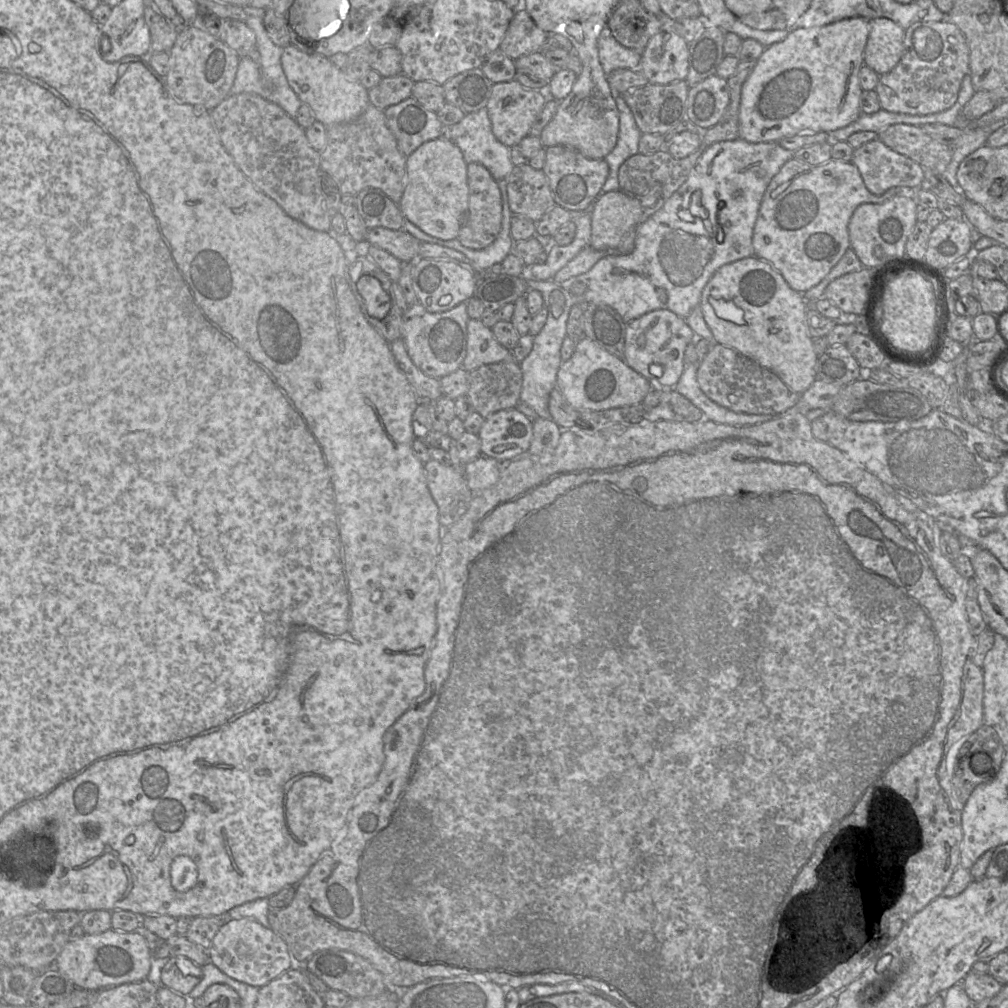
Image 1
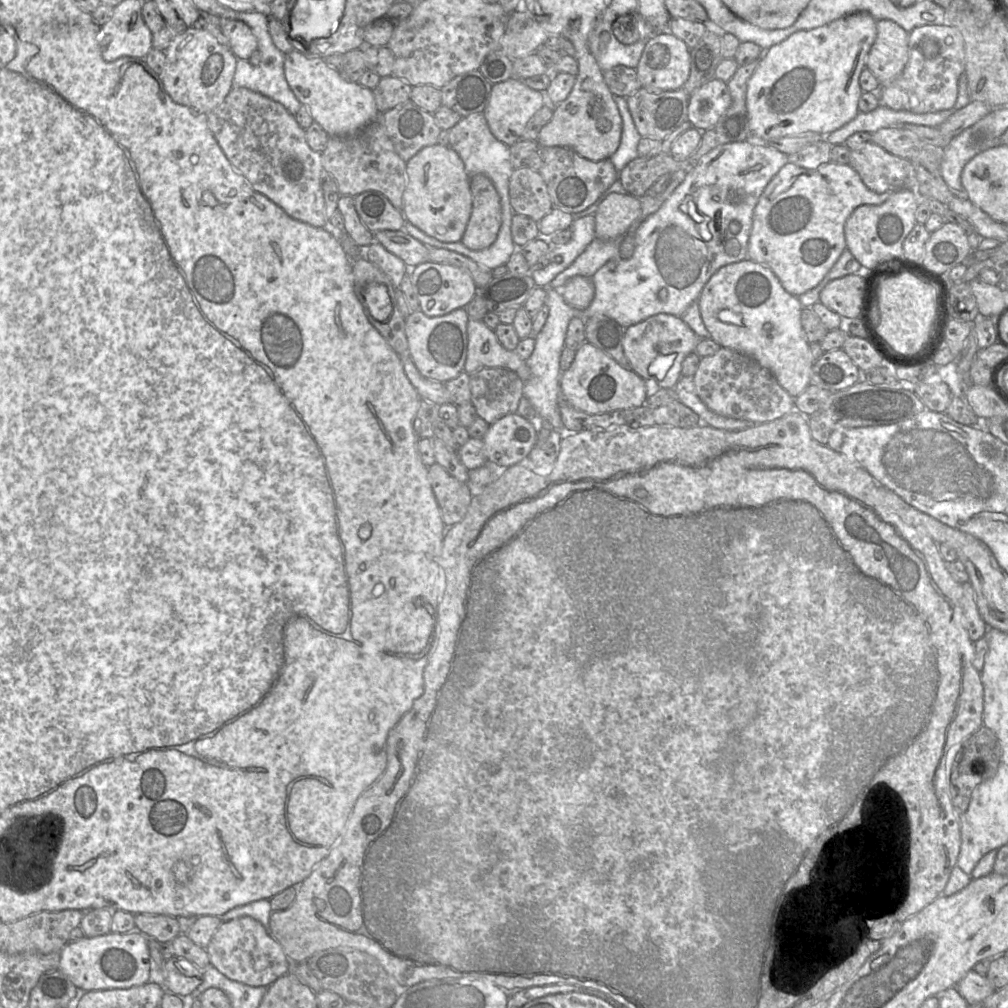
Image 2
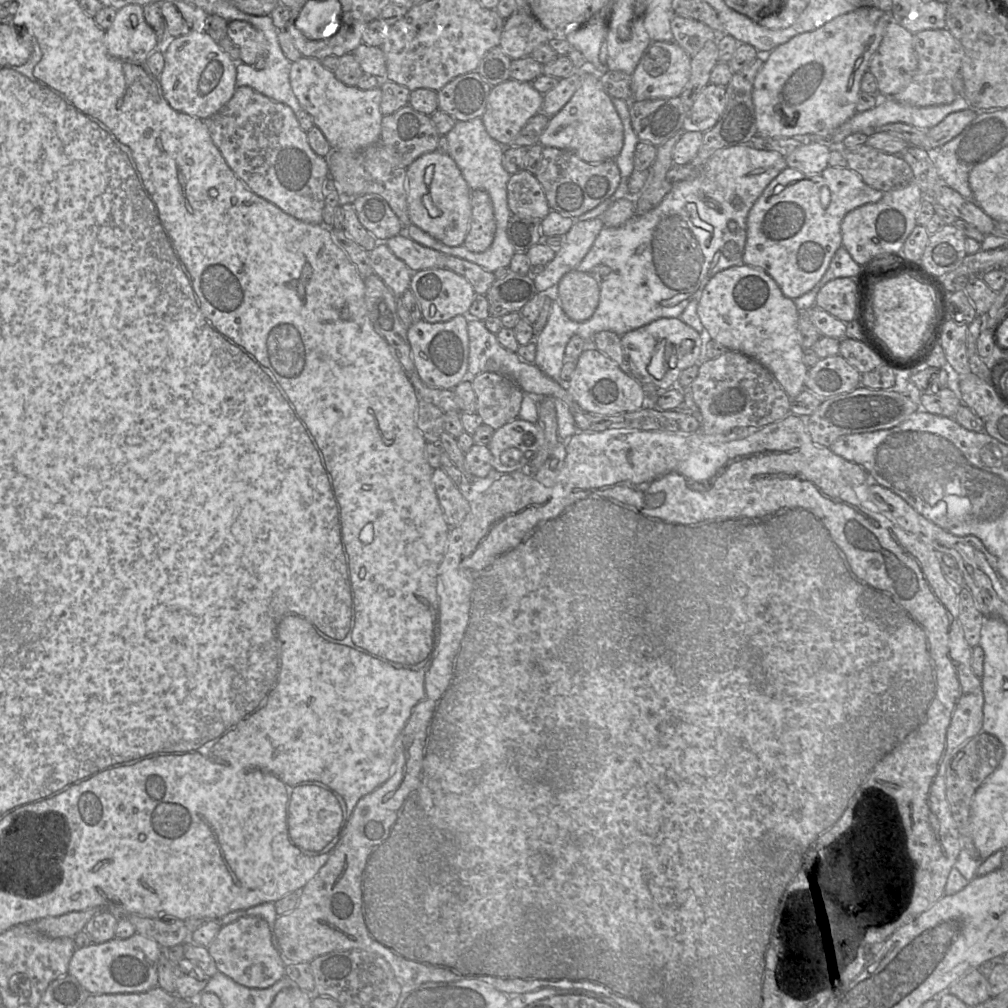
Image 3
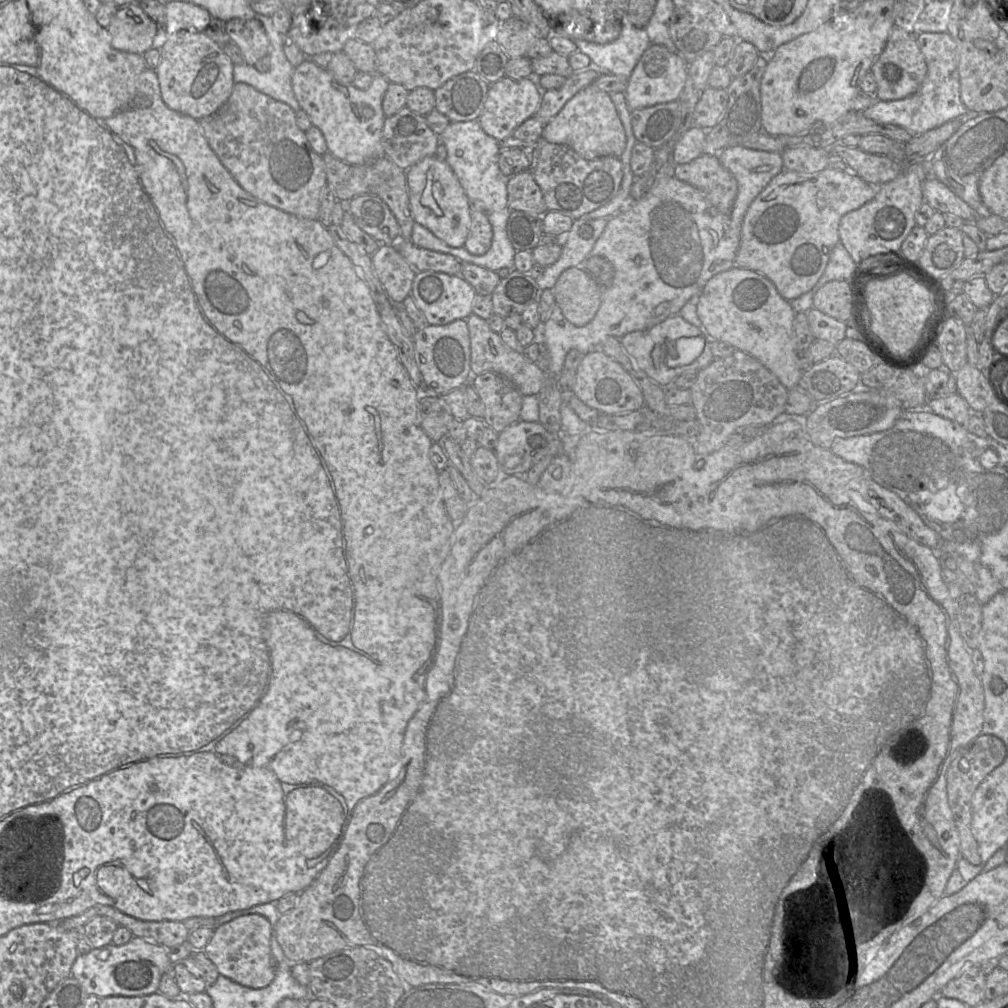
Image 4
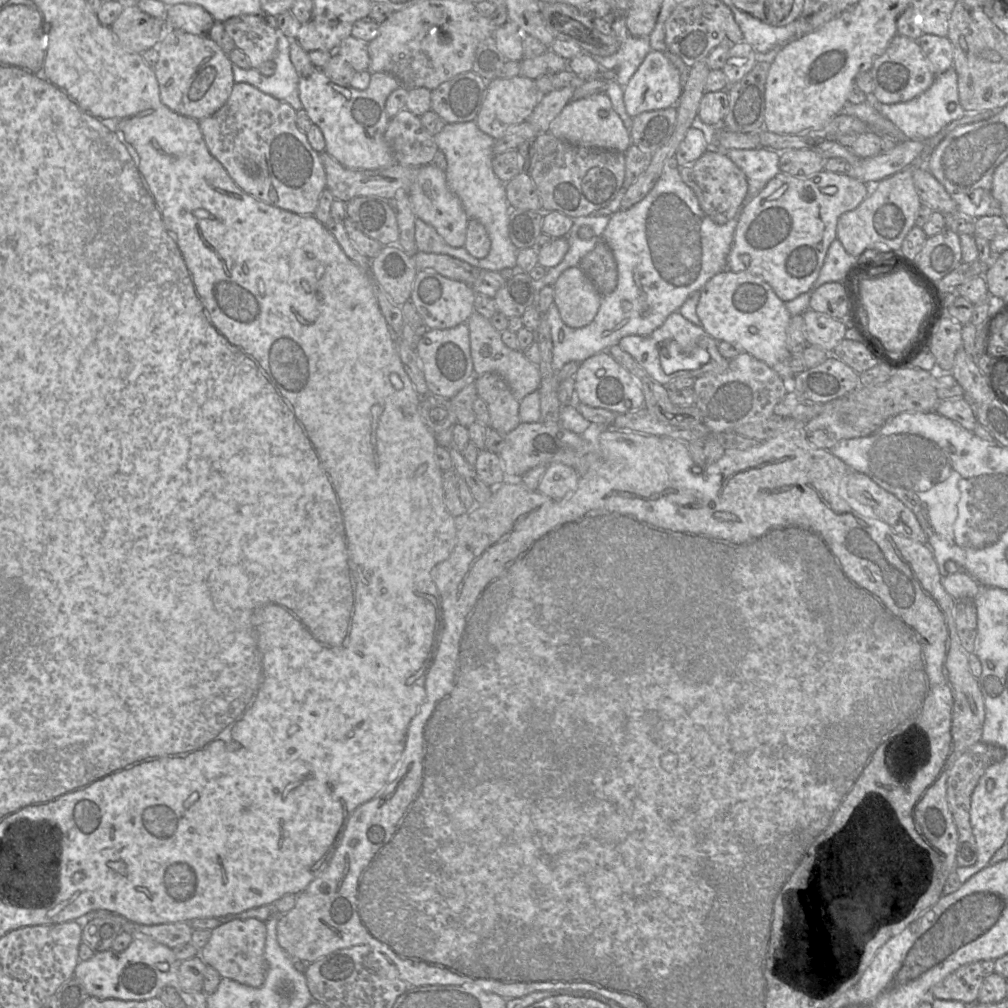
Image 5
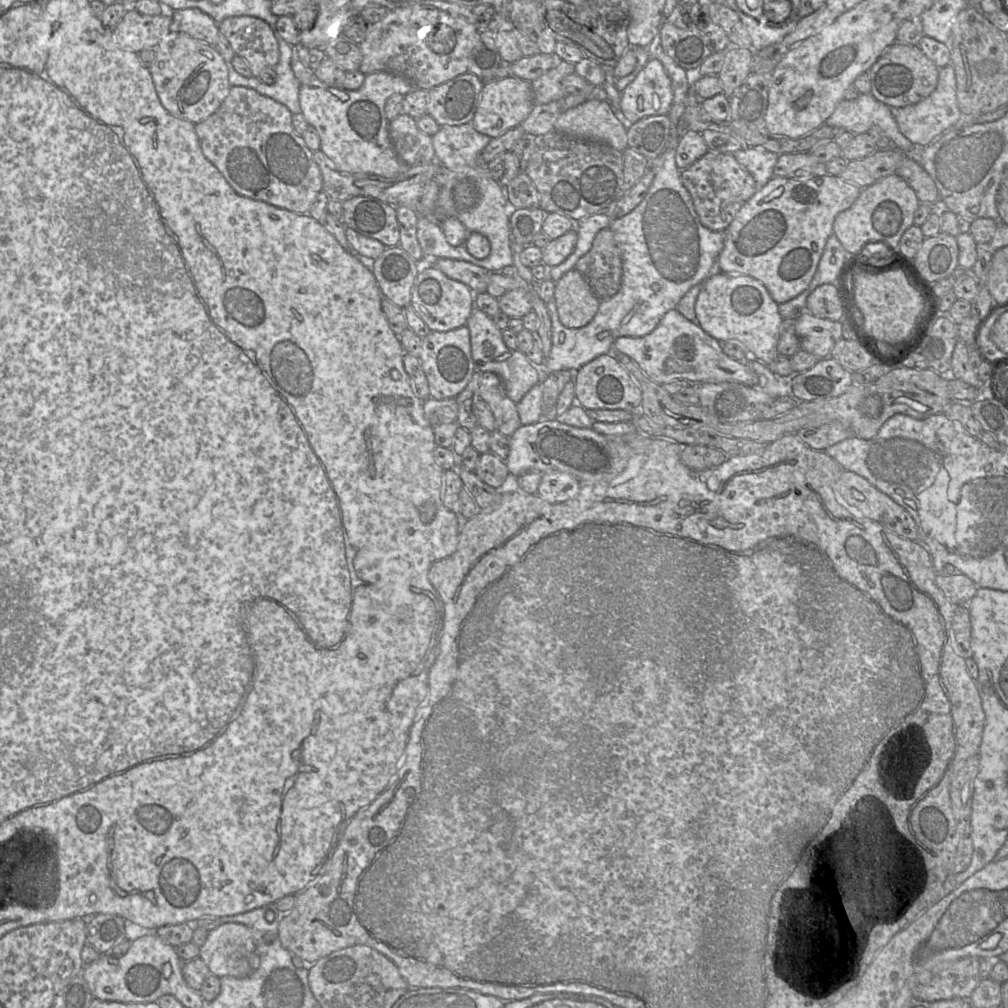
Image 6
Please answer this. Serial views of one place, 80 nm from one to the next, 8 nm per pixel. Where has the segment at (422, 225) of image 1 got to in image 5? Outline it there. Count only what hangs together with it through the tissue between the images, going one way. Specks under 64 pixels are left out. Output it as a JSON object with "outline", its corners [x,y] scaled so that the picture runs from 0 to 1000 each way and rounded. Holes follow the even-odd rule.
{"outline":[[[430,162],[412,167],[406,195],[412,214],[432,226],[444,243],[450,246],[461,243],[465,216],[455,195],[445,188],[441,170]]]}

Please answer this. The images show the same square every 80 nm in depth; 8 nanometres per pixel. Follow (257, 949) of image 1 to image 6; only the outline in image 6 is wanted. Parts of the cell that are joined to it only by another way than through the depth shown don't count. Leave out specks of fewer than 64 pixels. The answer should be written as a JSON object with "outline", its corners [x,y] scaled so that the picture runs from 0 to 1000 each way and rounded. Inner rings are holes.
{"outline":[[[222,916],[207,924],[204,935],[198,939],[198,950],[208,961],[208,965],[217,969],[246,969],[251,963],[248,948],[253,944],[254,938],[250,924],[239,916]]]}

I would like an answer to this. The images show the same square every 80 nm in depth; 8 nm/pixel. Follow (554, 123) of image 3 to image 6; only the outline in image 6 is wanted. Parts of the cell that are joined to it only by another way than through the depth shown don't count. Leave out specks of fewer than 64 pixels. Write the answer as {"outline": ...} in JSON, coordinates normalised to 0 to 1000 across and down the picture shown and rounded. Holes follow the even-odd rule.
{"outline":[[[585,97],[557,111],[549,130],[600,142],[615,151],[623,146],[622,128],[600,97]]]}

